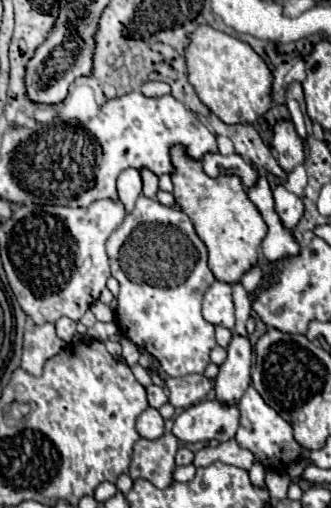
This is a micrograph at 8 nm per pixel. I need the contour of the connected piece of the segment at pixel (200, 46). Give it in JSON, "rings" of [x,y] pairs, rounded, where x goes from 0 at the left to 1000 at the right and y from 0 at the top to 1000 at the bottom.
{"rings":[[[604,47],[574,63],[574,87],[562,91],[568,157],[586,169],[598,193],[683,244],[773,240],[822,201],[822,142],[804,122],[755,94],[755,87],[689,71],[628,47]]]}

